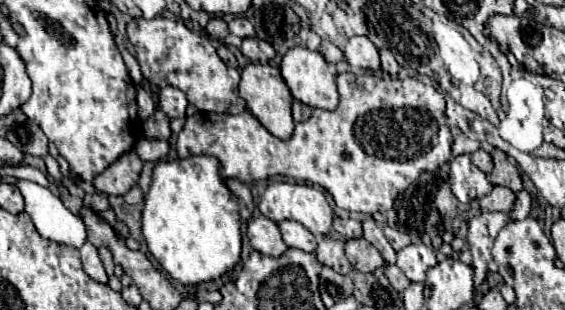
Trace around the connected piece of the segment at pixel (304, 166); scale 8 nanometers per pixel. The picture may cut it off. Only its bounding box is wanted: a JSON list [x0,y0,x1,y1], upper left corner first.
[177,73,451,213]

